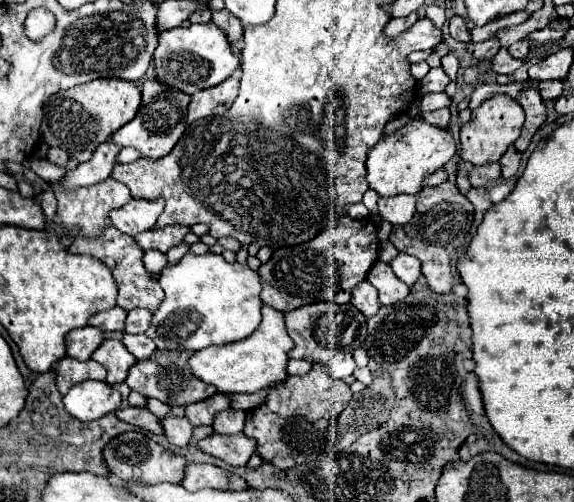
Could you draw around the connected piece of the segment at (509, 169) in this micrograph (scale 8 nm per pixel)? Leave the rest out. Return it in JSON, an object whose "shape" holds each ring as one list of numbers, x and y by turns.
{"shape":[[511,145,507,149,507,153,499,159,501,163,501,173,503,173,503,179,511,179,515,177,515,173,519,171,519,165,521,165,521,153]]}

